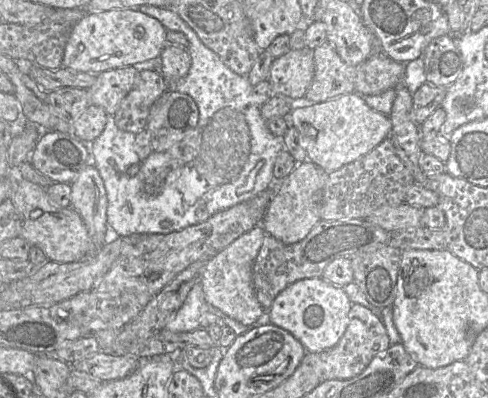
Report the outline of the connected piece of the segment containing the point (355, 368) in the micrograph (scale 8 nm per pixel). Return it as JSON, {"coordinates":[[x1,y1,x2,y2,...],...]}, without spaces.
{"coordinates":[[357,303,352,304,349,312,349,324,344,335,337,345,322,352,325,354,322,381,352,379,358,376,376,355,386,351,391,345,383,322,370,309]]}

